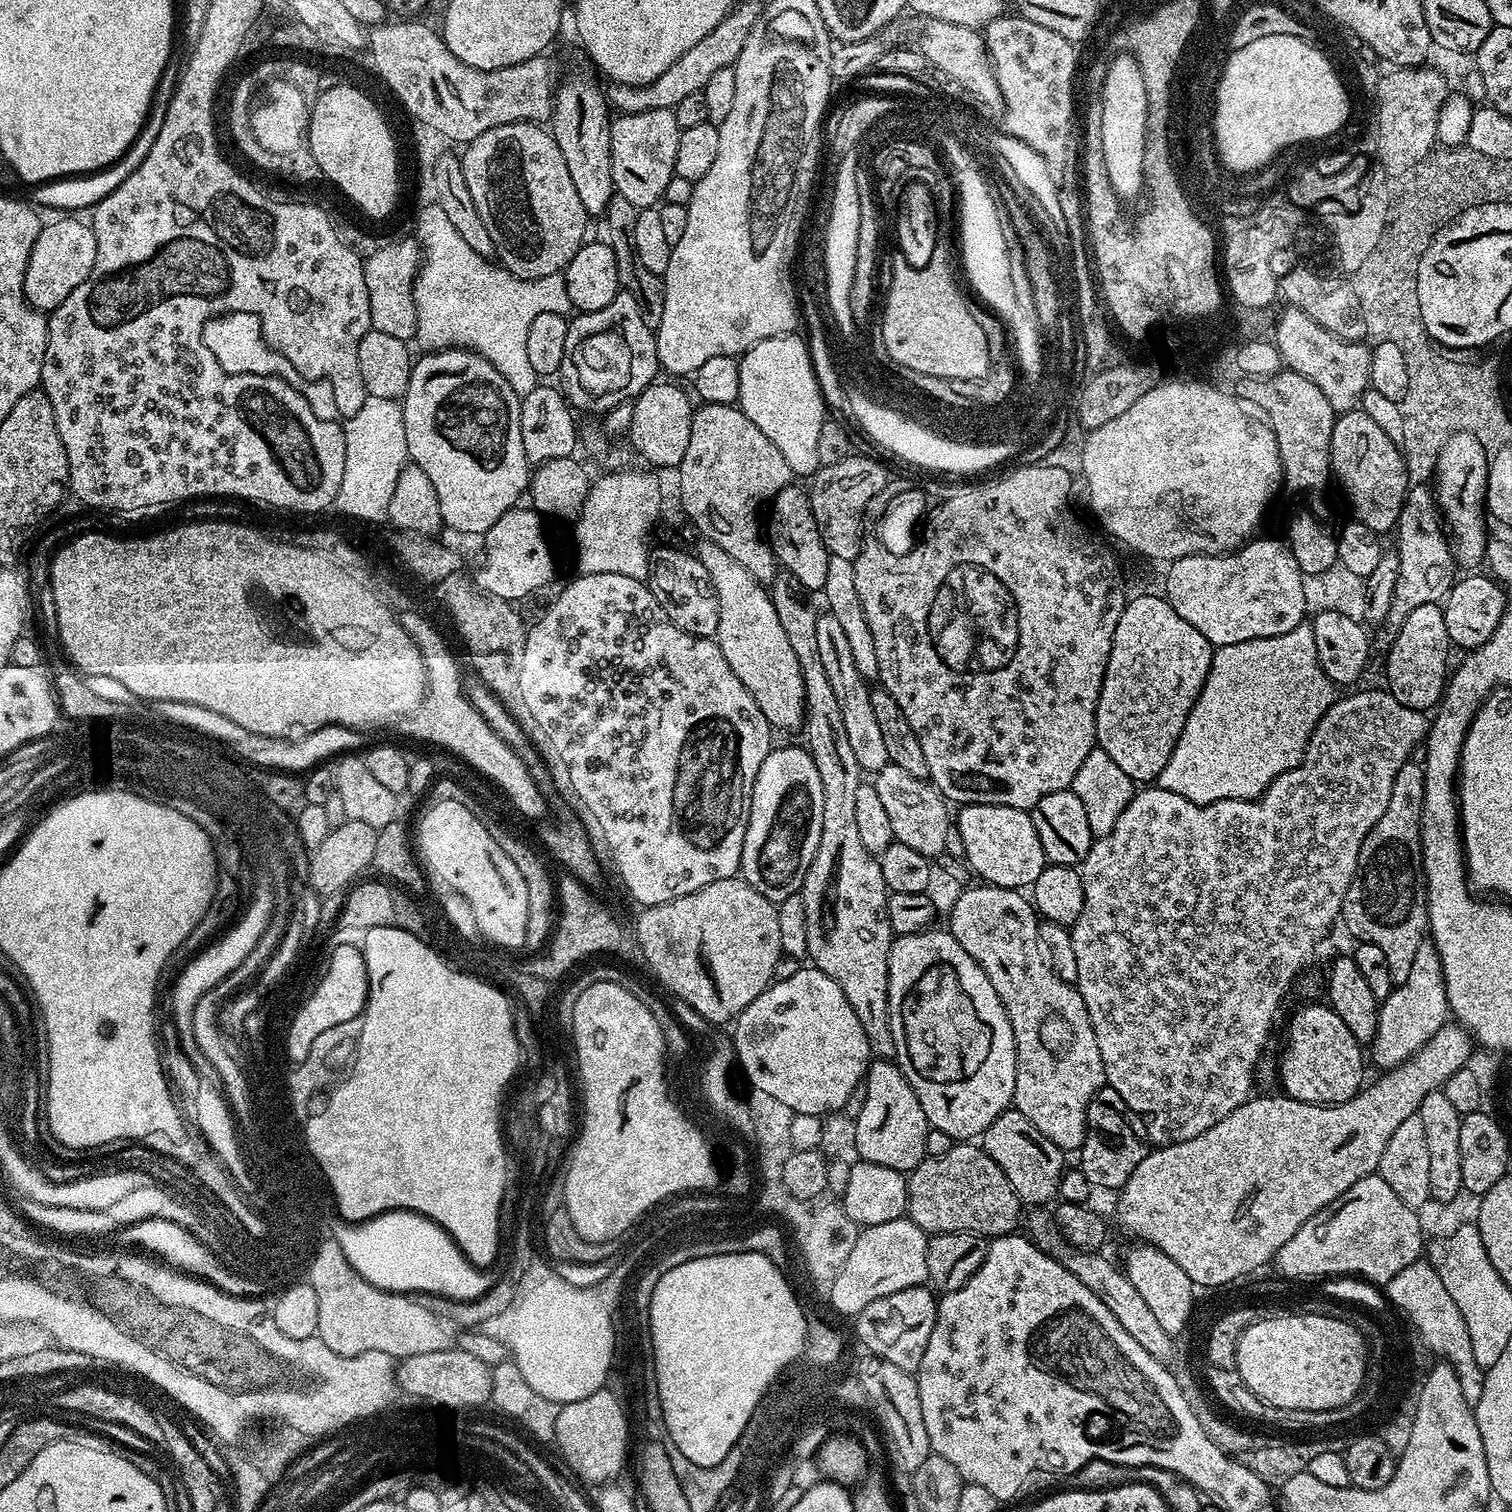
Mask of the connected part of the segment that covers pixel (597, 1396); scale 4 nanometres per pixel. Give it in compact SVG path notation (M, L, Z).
M601 1390L589 1397L561 1407L558 1414L555 1447L560 1447L564 1460L584 1480L604 1486L624 1468L628 1456L628 1416L620 1400L609 1390Z

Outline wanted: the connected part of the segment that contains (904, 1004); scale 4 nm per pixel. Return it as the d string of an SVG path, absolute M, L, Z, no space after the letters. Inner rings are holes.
M932 926L922 932L903 933L893 939L888 959L888 1013L890 1014L890 1030L894 1034L894 1046L896 1047L895 1063L899 1064L902 1074L910 1082L914 1094L918 1094L918 1102L922 1102L922 1110L931 1127L942 1130L942 1134L950 1134L950 1138L954 1142L968 1142L973 1138L983 1137L990 1122L994 1122L994 1118L998 1118L998 1114L1013 1107L1016 1043L1014 1042L1014 1030L1010 1026L1010 1018L990 982L990 978L982 970L982 966L978 966L978 962L974 962L974 958L970 958L970 954L966 954L966 950L962 950L962 946L952 937L951 932L947 930L939 932L936 926Z

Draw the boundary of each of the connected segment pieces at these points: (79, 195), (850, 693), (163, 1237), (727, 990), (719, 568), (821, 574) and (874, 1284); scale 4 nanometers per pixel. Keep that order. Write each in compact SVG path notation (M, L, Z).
M156 74L156 77L158 77L159 81L154 82L151 86L151 91L148 92L148 94L158 92L158 98L156 98L156 106L154 106L150 124L146 126L146 130L144 130L142 138L138 140L138 144L134 146L134 150L128 154L128 158L126 158L118 168L114 168L112 172L102 174L102 176L98 176L98 178L92 178L92 180L86 180L86 176L66 178L66 174L48 176L48 180L46 180L46 178L40 180L25 179L22 181L22 184L25 189L28 189L28 196L26 195L27 203L32 206L39 206L41 209L84 207L87 209L89 206L95 206L102 198L106 198L106 194L114 191L115 188L140 165L142 158L146 158L146 154L150 154L150 146L154 146L154 138L158 134L158 130L164 121L164 115L168 109L168 102L172 99L174 91L174 80L173 77L168 74Z
M829 612L821 613L817 625L818 654L821 655L822 666L825 667L826 678L833 687L833 695L841 709L842 722L845 723L849 743L857 755L861 771L877 772L889 763L886 745L883 741L882 730L875 719L874 706L870 703L871 687L856 668L848 638L839 621Z
M152 1217L137 1220L115 1233L114 1240L117 1240L119 1243L117 1245L122 1248L140 1246L142 1248L139 1249L154 1255L157 1259L163 1260L171 1267L180 1269L182 1272L199 1279L204 1279L208 1283L215 1285L216 1288L220 1288L234 1296L243 1296L245 1298L260 1296L260 1280L244 1282L240 1277L239 1270L236 1270L234 1266L224 1270L220 1262L216 1262L204 1248L200 1248L200 1245L196 1244L193 1233L176 1222L170 1222L165 1218L154 1219Z
M731 876L702 886L677 900L649 904L636 920L636 940L652 972L669 988L675 999L686 1002L709 1025L735 1021L758 994L773 983L774 966L782 955L778 938L778 907L742 878Z
M701 539L700 545L694 548L694 555L706 566L706 574L710 574L710 582L718 594L718 630L715 634L715 641L720 645L722 658L730 662L730 670L738 674L738 682L750 690L754 702L762 710L773 729L796 728L799 729L804 723L806 707L804 704L804 682L802 680L802 670L798 666L798 658L794 658L794 649L790 646L790 641L786 639L786 630L782 630L782 622L778 622L778 614L774 614L774 602L769 589L761 581L746 570L746 566L741 566L722 550L722 546L712 544L709 540Z
M795 483L787 484L782 491L773 496L770 501L770 512L772 508L772 517L766 520L766 539L772 546L772 554L776 557L779 567L783 571L794 574L798 582L808 589L809 593L816 594L821 591L826 582L827 564L829 560L828 551L822 542L822 534L818 534L818 522L814 522L814 510L808 501L808 493L802 487L796 488Z
M901 1218L867 1226L859 1233L854 1250L835 1279L830 1303L844 1318L854 1318L870 1302L886 1298L886 1294L898 1294L898 1290L921 1287L928 1279L926 1270L926 1246L928 1236L912 1220Z

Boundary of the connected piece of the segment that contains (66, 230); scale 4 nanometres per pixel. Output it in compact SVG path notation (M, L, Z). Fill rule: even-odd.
M52 220L43 225L30 250L24 271L24 299L28 307L51 314L77 288L94 266L96 239L91 223L80 220Z

